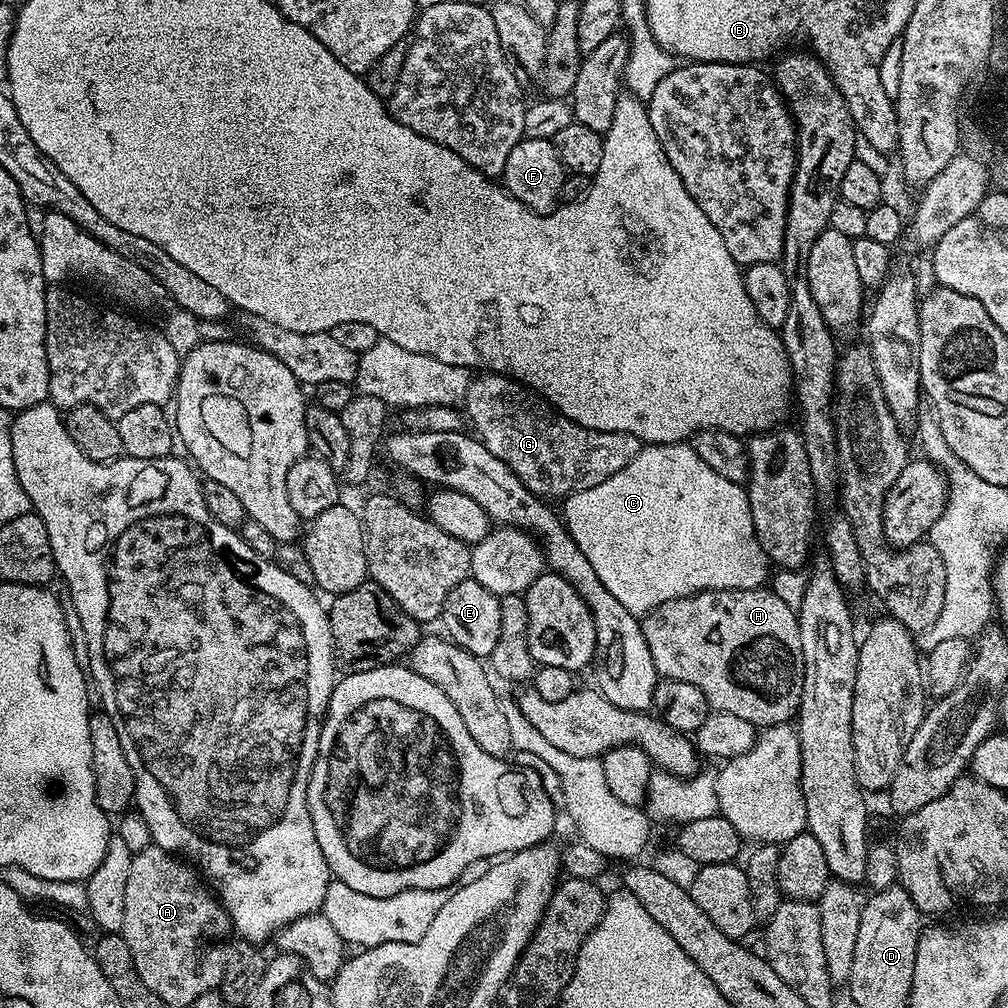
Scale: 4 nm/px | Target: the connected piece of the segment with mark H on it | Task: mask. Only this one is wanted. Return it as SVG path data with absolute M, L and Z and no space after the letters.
M767 587L751 588L750 590L732 590L730 588L713 588L696 592L692 596L683 596L662 602L653 612L643 617L642 627L646 646L650 646L650 658L654 658L657 677L678 682L690 682L690 686L698 686L702 694L706 694L709 709L735 714L737 718L746 718L746 722L759 726L761 729L773 728L775 724L789 723L799 713L802 698L802 682L804 681L804 663L802 662L802 638L800 637L800 617L797 609L791 604L782 602L778 594Z

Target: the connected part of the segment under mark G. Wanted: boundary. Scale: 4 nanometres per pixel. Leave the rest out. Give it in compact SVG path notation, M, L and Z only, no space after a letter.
M484 372L483 374L476 374L472 376L472 381L470 382L470 386L468 387L468 393L466 394L466 398L464 399L462 405L463 411L466 413L468 411L468 416L472 419L472 424L476 429L474 429L475 435L478 437L481 442L486 446L486 450L490 450L490 454L494 454L494 458L502 458L502 462L506 462L506 466L510 466L510 470L514 470L514 474L518 474L518 478L522 478L522 482L524 485L532 491L532 493L541 498L552 498L548 496L560 496L559 498L567 498L572 495L572 493L577 492L578 490L590 490L590 486L598 486L598 482L606 482L606 478L610 478L610 474L618 474L618 470L622 470L622 466L626 466L630 463L630 461L634 458L634 454L638 454L642 447L642 442L638 438L634 438L634 434L626 434L625 432L607 432L606 430L590 430L586 426L578 426L578 422L574 422L570 418L566 418L560 412L557 412L555 408L552 407L548 401L541 398L541 396L536 395L535 392L532 391L531 388L522 385L517 382L517 380L510 379L509 376L500 376L496 372Z

